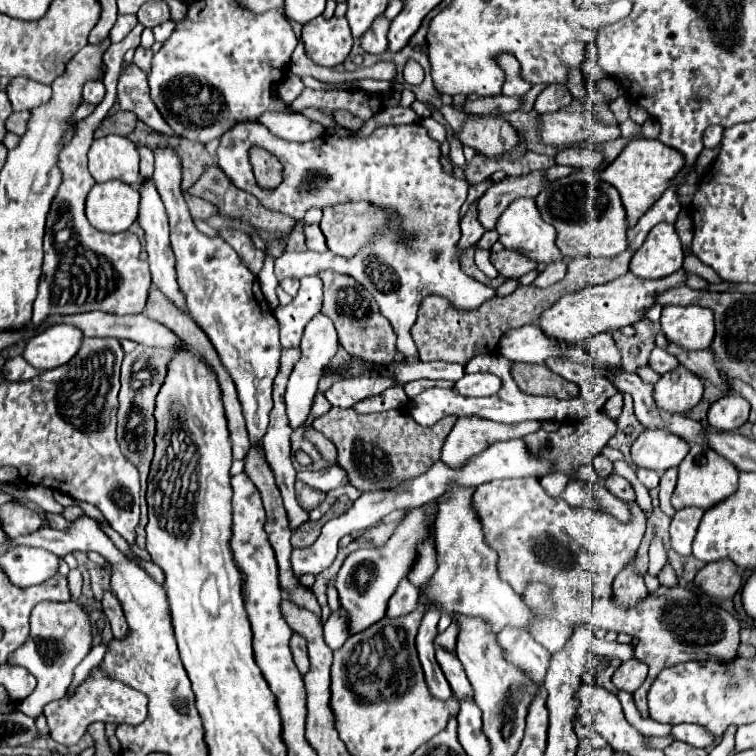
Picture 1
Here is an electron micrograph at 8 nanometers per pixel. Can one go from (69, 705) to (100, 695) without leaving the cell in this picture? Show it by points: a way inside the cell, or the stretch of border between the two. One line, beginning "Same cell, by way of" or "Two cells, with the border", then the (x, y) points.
Same cell, by way of (77, 702)

